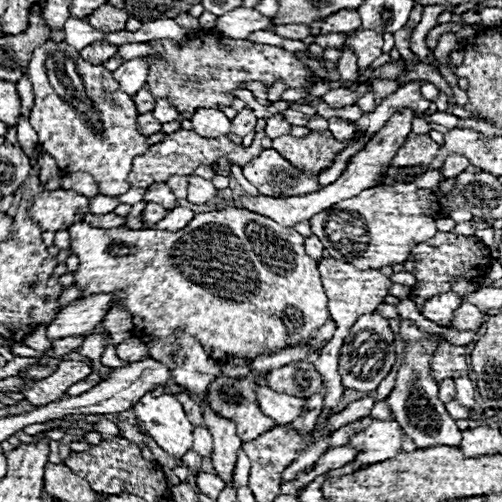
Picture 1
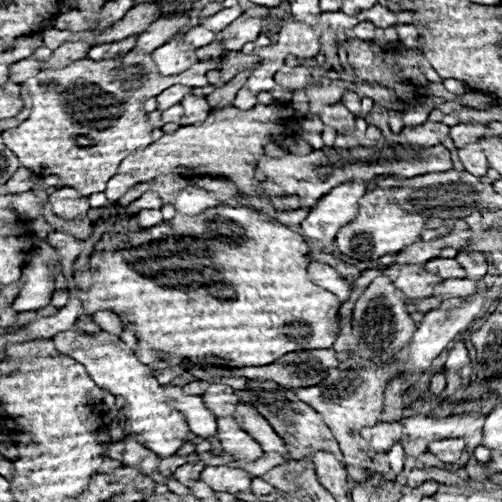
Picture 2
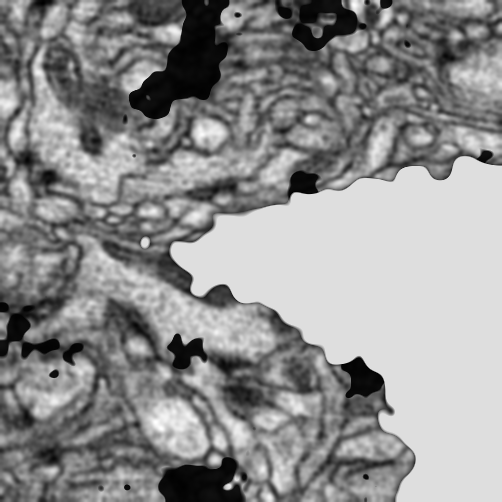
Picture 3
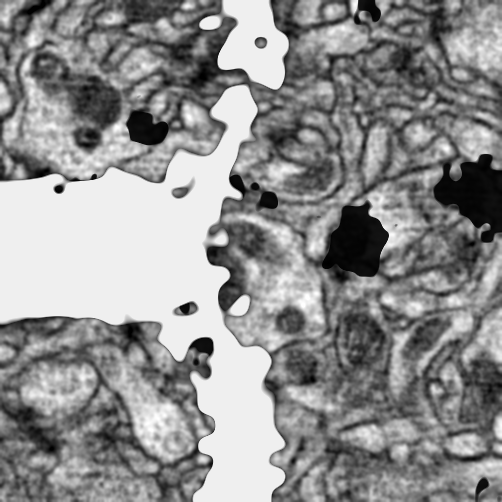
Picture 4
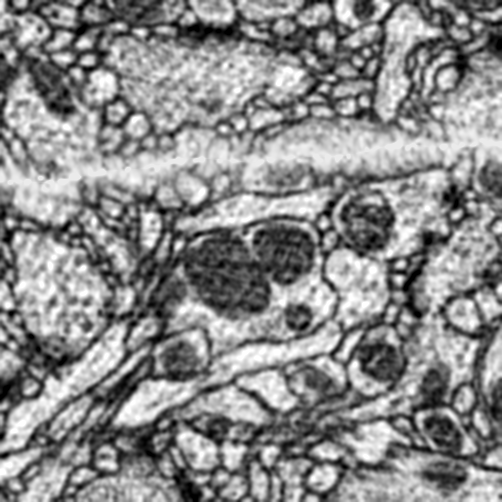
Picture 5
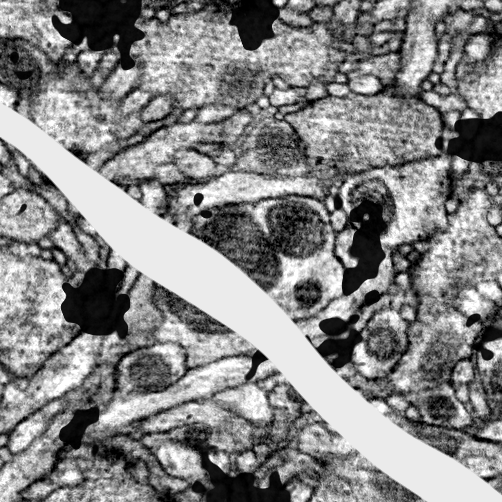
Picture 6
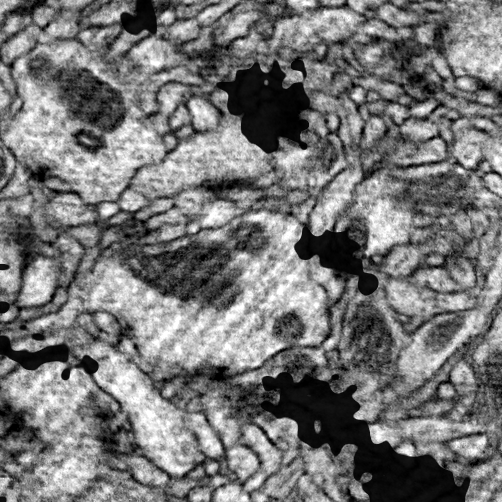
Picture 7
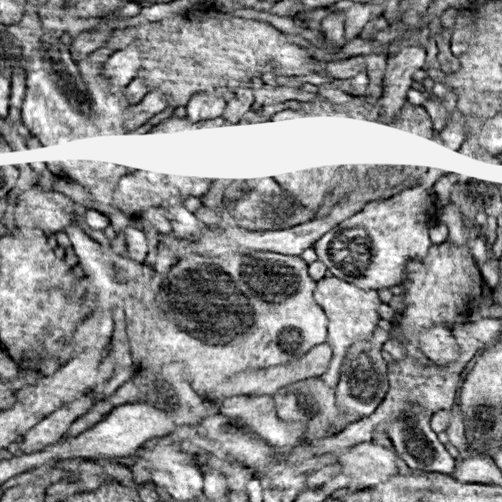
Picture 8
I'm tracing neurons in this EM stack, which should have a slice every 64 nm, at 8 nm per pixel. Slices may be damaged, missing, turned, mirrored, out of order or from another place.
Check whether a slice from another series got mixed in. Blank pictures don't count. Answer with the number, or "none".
none

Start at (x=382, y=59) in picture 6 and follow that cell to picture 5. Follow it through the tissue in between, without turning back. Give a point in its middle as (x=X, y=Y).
(x=348, y=87)

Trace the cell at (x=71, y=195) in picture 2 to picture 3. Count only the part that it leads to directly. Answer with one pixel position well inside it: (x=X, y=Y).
(x=58, y=211)

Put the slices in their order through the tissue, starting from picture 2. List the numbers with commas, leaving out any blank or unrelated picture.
2, 7, 4, 3, 1, 8, 5, 6

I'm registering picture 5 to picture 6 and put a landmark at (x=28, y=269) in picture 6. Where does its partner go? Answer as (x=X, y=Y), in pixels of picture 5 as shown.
(x=58, y=256)

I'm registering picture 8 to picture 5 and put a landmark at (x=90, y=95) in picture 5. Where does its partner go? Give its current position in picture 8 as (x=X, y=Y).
(x=106, y=83)

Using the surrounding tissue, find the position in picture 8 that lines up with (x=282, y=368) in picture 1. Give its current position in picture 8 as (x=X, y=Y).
(x=284, y=393)

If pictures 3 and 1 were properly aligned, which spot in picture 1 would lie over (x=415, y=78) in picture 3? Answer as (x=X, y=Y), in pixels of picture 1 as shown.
(x=426, y=75)

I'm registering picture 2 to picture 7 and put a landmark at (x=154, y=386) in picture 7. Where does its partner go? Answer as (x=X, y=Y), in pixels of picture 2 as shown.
(x=152, y=374)

